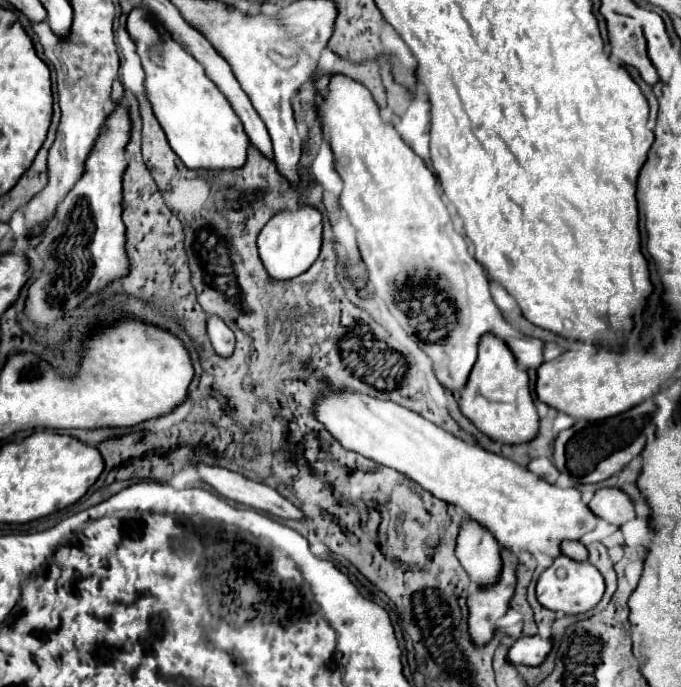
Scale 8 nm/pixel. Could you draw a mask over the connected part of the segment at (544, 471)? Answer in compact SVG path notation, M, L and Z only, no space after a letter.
M534 459L530 465L528 465L528 469L532 471L532 473L536 473L538 477L542 477L544 481L548 481L548 483L556 483L556 479L558 479L558 475L560 475L560 471L554 467L554 463L552 461L548 461L548 459Z

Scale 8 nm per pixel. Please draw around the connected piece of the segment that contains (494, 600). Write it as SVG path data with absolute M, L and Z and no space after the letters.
M504 557L504 569L500 573L500 579L496 587L488 587L484 591L474 589L468 597L468 625L470 635L476 645L488 643L496 631L496 621L504 615L510 597L514 595L516 587L516 557Z

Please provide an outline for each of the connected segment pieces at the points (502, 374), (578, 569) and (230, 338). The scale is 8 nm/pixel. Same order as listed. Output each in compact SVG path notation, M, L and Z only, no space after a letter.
M484 335L478 347L478 359L470 371L468 383L464 385L458 399L460 413L474 423L478 431L488 435L496 443L520 445L528 443L538 435L538 413L532 401L528 375L516 365L514 355L504 341L494 335Z
M560 555L540 577L536 583L536 599L542 607L550 611L562 611L566 615L580 615L594 609L604 595L604 577L600 571L588 561L576 563L566 555Z
M212 315L208 319L208 335L210 335L210 343L214 347L214 351L220 357L228 357L234 351L234 333L230 331L230 327L216 315Z

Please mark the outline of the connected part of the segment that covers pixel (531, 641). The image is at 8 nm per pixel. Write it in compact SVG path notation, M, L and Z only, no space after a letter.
M522 637L508 651L508 661L514 665L540 665L552 651L552 639Z

